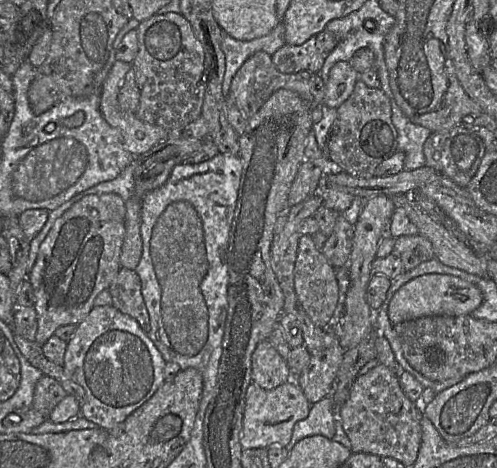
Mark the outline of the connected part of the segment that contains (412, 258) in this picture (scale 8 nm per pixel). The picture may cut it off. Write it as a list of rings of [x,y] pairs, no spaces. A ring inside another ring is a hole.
[[[420,234],[396,238],[392,253],[400,258],[404,271],[435,258],[432,244]]]

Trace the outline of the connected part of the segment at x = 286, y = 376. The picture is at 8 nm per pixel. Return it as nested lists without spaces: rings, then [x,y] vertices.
[[[269,340],[258,343],[252,354],[252,381],[273,390],[292,379],[287,361]]]

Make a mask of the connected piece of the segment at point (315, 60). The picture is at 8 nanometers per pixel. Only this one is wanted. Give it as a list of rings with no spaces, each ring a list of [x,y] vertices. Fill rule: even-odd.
[[[313,36],[301,45],[284,44],[271,57],[277,70],[282,73],[308,71],[318,74],[326,55],[317,49],[316,38]]]

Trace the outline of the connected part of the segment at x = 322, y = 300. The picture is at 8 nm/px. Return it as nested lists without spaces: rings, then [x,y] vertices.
[[[301,235],[294,268],[294,286],[297,297],[310,319],[320,328],[327,329],[335,320],[339,299],[339,282],[336,269],[332,267],[323,252],[319,251],[312,236]]]

